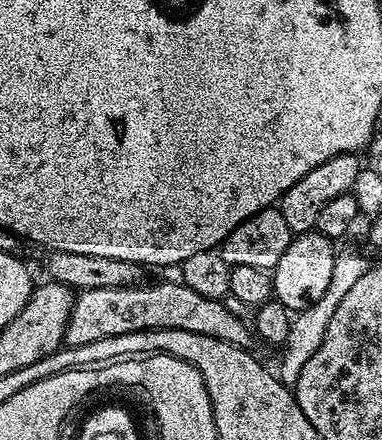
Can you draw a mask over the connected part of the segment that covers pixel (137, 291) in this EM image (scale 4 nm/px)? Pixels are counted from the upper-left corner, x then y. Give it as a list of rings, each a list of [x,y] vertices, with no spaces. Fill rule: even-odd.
[[[182,281],[175,283],[149,283],[136,286],[80,290],[69,313],[69,321],[63,334],[68,347],[89,345],[101,341],[101,337],[117,337],[121,333],[181,329],[189,333],[201,333],[205,337],[217,337],[234,347],[250,348],[253,331],[227,308],[221,299],[206,299],[201,293],[193,293]]]

